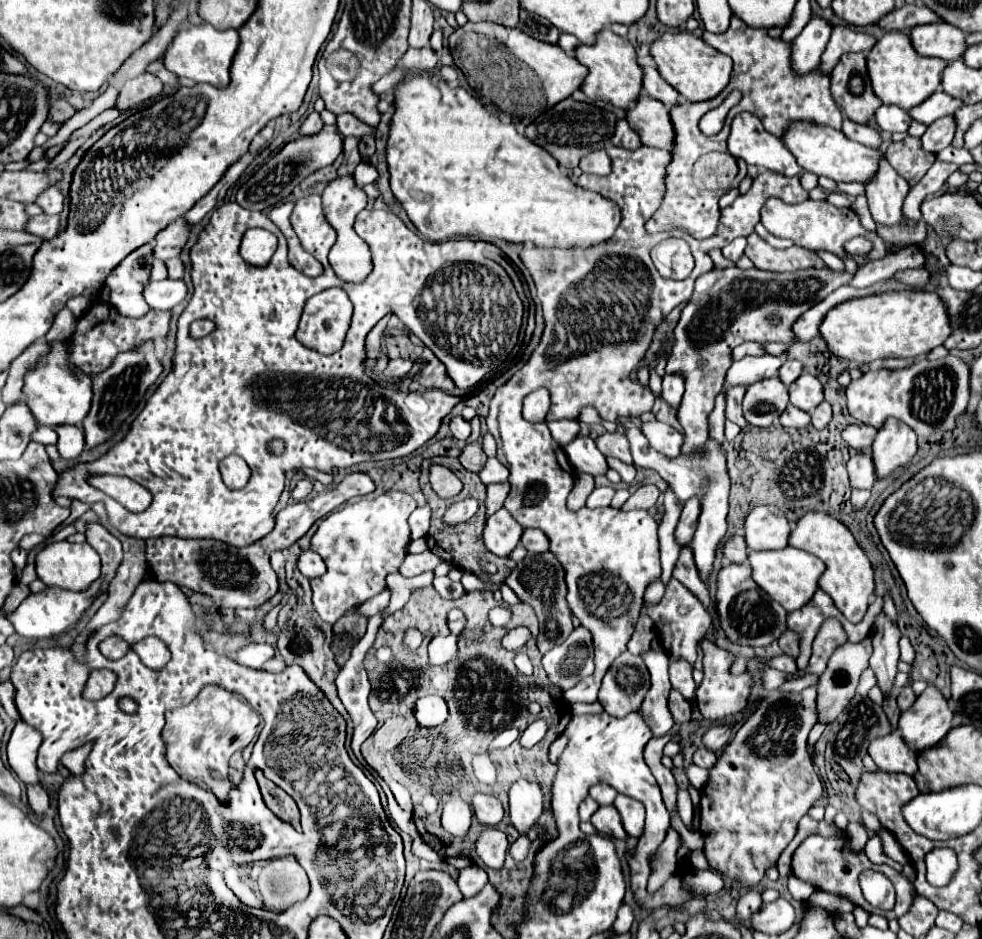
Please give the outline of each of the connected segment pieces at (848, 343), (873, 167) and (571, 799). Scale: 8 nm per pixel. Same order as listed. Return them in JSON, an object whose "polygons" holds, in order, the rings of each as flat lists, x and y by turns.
{"polygons":[[[892,292,854,298,826,314,820,334,836,356,870,364,882,358,916,358,932,352,952,334,950,316,942,298,934,292]],[[792,124,784,134,784,144,804,170,816,176,832,178,834,182,860,182,866,186,876,176,880,168,880,160,884,158,880,150,872,150,858,142,852,142,840,130,834,130,830,126]],[[602,712,602,714,574,716,570,720,570,724,566,726,564,734,568,736,568,744,566,744,566,750,558,758,558,772,556,772,554,782,552,782,552,814,554,814,554,820,556,820,558,835,553,841,548,842,548,844,536,853,532,877,532,880,536,878,536,900,542,900,544,882,548,880,550,860,556,858,556,854,560,852,560,844,570,844,570,840,568,840,570,826,580,826,578,812,580,802,588,796,590,786,594,786,596,780,610,784,620,794,626,794,626,796,630,796,634,800,640,800,646,806,646,826,644,826,644,832,638,838,636,848,632,852,626,852,626,862,628,862,628,868,630,868,630,888,632,888,634,904,638,908,650,912,650,910,662,908,662,906,686,904,688,900,696,898,684,886,682,868,678,868,666,880,666,884,658,892,650,894,646,890,647,882,652,872,648,857,656,852,656,848,664,840,664,836,666,836,671,826,671,818,668,810,666,810,666,806,664,806,664,802,662,802,660,786,656,784,650,768,646,766,646,762,642,758,644,746,652,738,652,732,644,724,644,720,640,718,640,714,632,712,626,718,612,718,606,712]]]}

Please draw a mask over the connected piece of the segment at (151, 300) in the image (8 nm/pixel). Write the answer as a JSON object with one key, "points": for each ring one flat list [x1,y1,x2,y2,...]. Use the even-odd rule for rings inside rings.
{"points":[[160,280,148,282,142,290,144,300,154,310,170,310,180,304,186,296,186,284,182,280]]}

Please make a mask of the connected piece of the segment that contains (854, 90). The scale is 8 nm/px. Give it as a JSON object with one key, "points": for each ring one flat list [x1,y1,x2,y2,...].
{"points":[[842,54,840,62,830,74,830,92,846,118,856,124,866,124,876,106,882,102,872,94,866,72,866,54]]}

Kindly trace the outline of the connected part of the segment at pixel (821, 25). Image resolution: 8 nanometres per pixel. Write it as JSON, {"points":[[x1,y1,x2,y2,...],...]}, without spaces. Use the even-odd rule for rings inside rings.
{"points":[[812,18,804,30,790,42,790,62,796,74,810,74,818,68,820,56,830,38,830,24,822,18]]}

